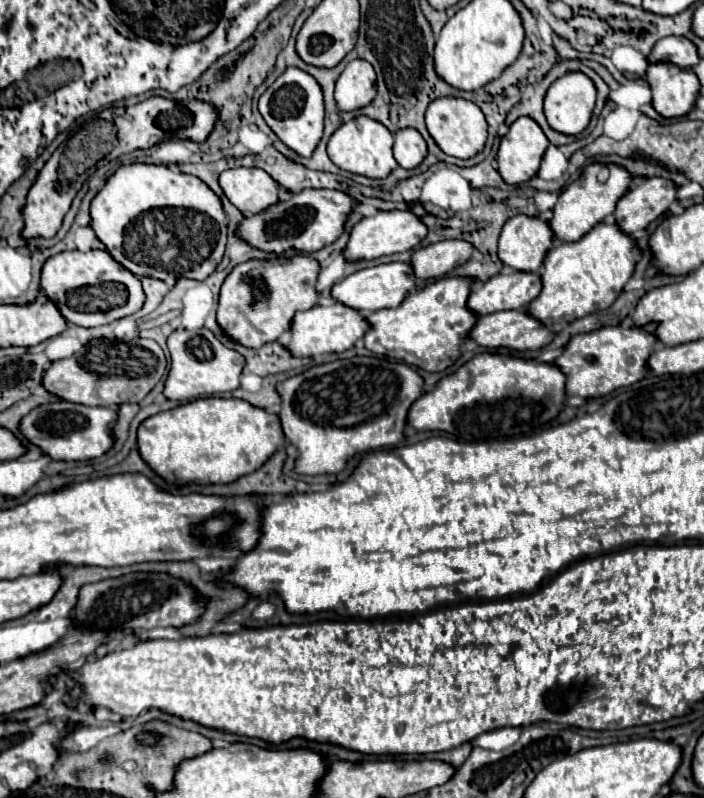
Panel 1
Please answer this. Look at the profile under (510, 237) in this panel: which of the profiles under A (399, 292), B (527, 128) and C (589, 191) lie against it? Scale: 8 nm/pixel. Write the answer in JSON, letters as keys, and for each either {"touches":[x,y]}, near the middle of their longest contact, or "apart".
{"A":"apart","B":"apart","C":{"touches":[552,229]}}

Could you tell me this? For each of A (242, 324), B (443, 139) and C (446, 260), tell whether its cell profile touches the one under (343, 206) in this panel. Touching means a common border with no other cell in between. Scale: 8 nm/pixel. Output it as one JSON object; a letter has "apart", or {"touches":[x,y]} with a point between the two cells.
{"A":{"touches":[293,251]},"B":"apart","C":"apart"}

